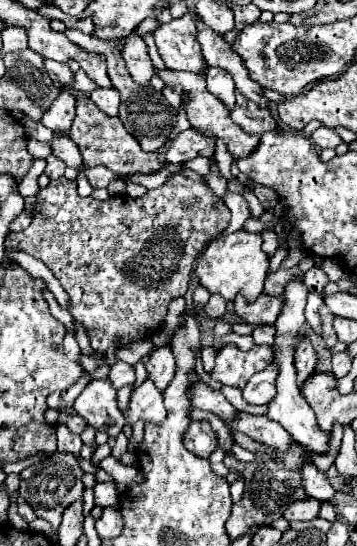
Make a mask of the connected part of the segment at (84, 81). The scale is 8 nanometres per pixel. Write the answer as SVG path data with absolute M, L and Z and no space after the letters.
M79 70L79 80L75 80L73 86L81 92L87 92L87 94L91 94L93 90L99 88L99 86L95 86L95 82L91 82L91 78L87 78L87 74L83 74L83 70Z

